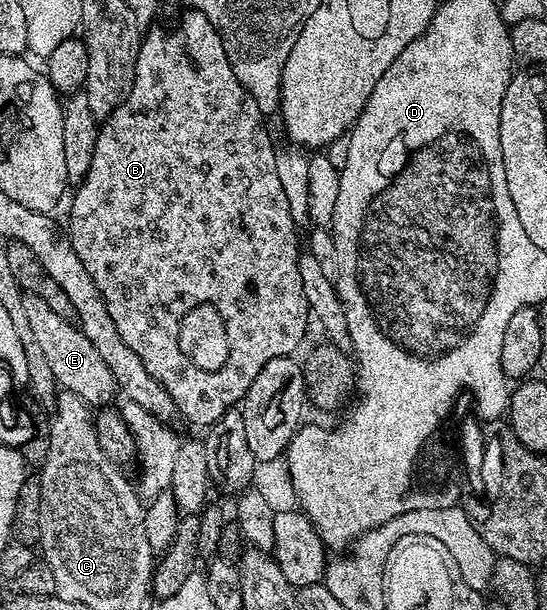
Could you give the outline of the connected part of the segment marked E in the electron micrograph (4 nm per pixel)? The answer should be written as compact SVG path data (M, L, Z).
M39 293L24 294L22 304L29 329L32 330L33 337L36 338L37 345L40 346L41 353L53 372L56 384L81 397L88 406L108 406L108 402L117 395L117 383L91 341L87 340L74 322L57 315Z

